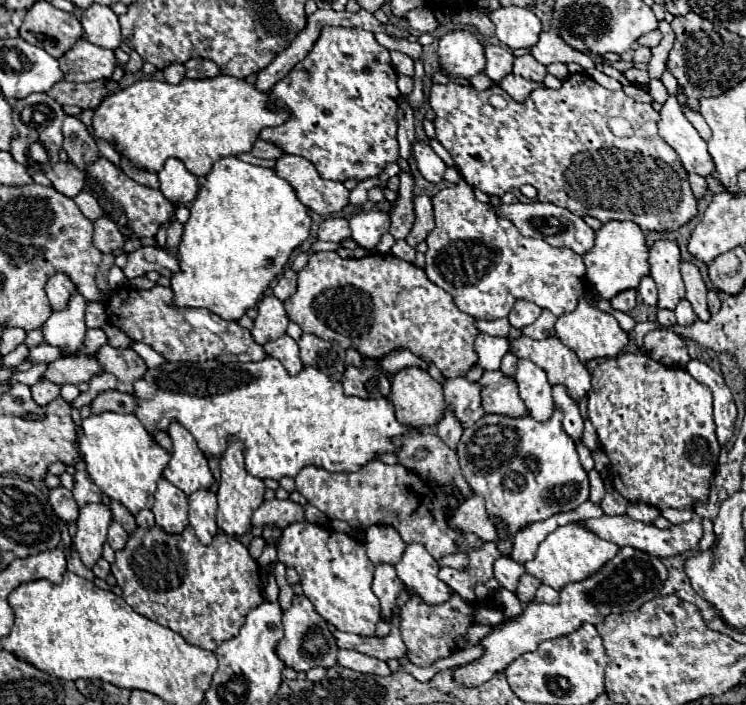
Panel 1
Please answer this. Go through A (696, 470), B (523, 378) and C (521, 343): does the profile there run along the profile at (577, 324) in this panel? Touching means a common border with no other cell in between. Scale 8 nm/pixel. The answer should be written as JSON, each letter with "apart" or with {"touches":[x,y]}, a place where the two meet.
{"A":{"touches":[612,356]},"B":"apart","C":{"touches":[568,347]}}

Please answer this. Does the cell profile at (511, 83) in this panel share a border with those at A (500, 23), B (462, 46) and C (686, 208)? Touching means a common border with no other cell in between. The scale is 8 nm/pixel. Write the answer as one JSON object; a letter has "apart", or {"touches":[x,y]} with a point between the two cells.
{"A":"apart","B":"apart","C":{"touches":[516,99]}}

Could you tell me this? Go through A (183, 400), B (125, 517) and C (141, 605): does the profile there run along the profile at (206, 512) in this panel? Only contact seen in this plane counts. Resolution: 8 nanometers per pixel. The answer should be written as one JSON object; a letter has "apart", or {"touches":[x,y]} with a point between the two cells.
{"A":"apart","B":"apart","C":{"touches":[198,537]}}

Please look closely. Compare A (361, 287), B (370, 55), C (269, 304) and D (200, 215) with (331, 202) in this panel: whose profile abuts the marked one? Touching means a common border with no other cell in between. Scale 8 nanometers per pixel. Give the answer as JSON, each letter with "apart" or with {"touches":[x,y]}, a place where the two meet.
{"A":"apart","B":{"touches":[314,167]},"C":"apart","D":{"touches":[292,189]}}

